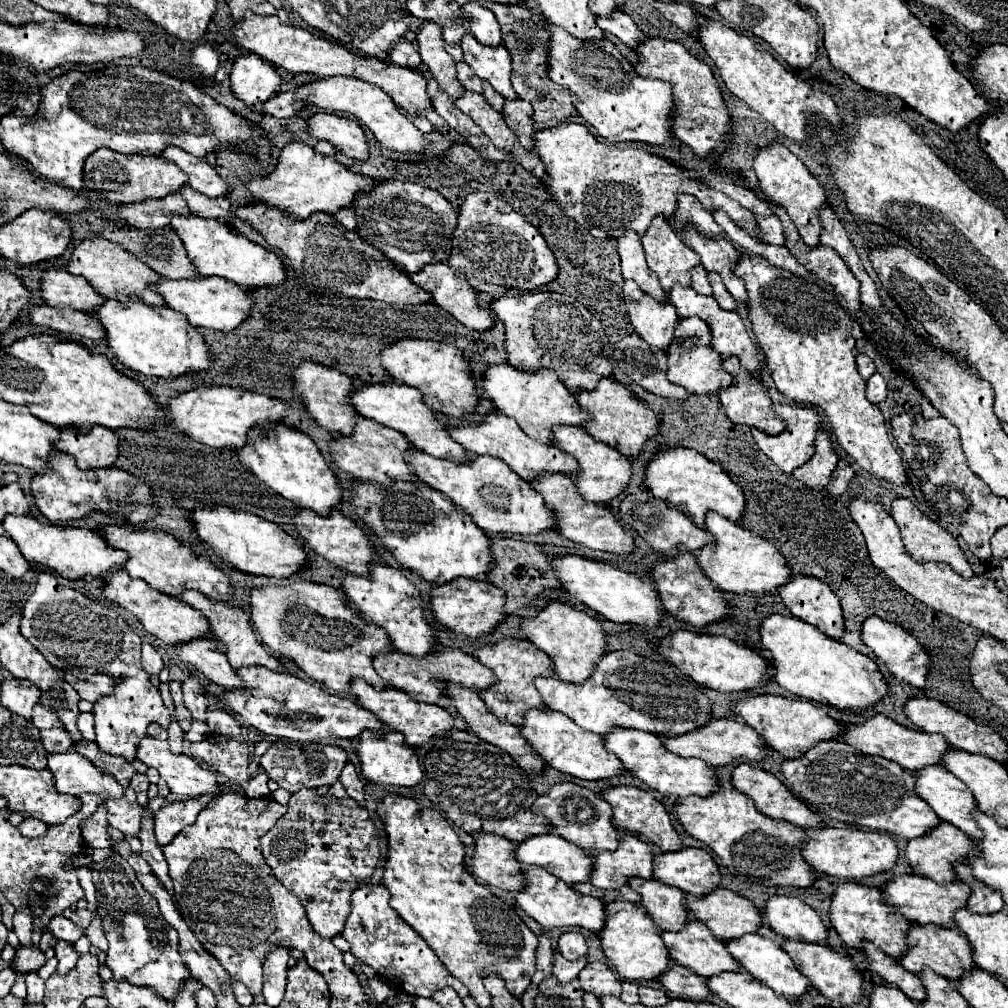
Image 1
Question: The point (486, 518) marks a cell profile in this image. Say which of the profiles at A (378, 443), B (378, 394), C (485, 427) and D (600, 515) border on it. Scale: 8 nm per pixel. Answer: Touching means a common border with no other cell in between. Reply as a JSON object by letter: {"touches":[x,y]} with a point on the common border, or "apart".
{"A":{"touches":[408,464]},"B":{"touches":[442,458]},"C":{"touches":[505,463]},"D":{"touches":[545,503]}}

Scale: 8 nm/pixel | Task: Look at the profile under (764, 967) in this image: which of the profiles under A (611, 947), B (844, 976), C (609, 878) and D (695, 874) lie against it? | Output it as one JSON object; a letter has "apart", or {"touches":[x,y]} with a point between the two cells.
{"A":"apart","B":{"touches":[795,964]},"C":"apart","D":"apart"}

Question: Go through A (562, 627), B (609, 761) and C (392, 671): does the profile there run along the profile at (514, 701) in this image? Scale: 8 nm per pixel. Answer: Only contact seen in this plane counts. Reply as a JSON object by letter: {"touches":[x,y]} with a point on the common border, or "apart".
{"A":{"touches":[545,653]},"B":{"touches":[528,711]},"C":{"touches":[489,669]}}

